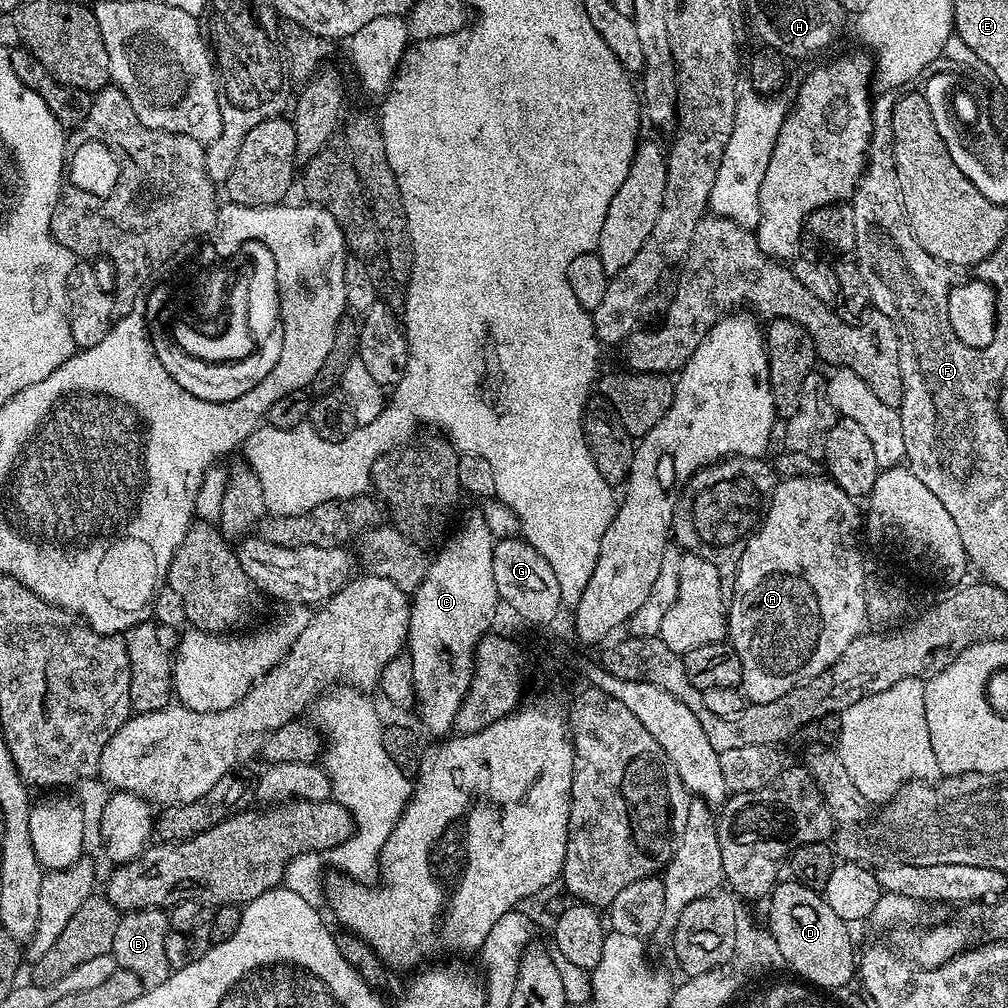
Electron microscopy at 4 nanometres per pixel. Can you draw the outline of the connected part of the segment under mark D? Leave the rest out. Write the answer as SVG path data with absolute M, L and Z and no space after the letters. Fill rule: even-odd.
M788 878L785 884L780 882L773 887L767 904L767 931L772 937L772 942L776 944L779 953L782 954L787 967L791 970L793 968L801 976L797 976L801 981L820 989L844 988L851 980L854 980L858 972L858 948L856 952L855 946L852 945L852 936L848 933L850 924L834 914L817 889L811 888L809 884L801 884L795 878Z

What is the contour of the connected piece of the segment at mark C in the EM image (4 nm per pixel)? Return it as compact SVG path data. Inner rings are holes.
M483 515L470 517L452 534L443 541L444 549L431 557L426 578L411 597L406 641L412 661L412 691L420 699L420 720L436 738L453 731L460 704L472 686L476 644L489 635L496 604L501 603L494 582L494 537Z

